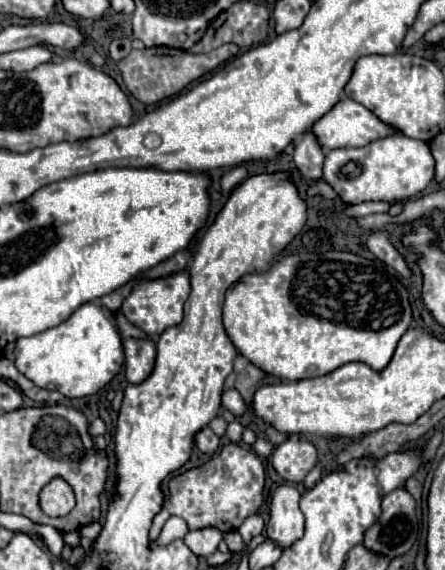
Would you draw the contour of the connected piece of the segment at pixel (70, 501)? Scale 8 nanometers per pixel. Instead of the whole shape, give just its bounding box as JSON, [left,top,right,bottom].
[40,479,74,517]

